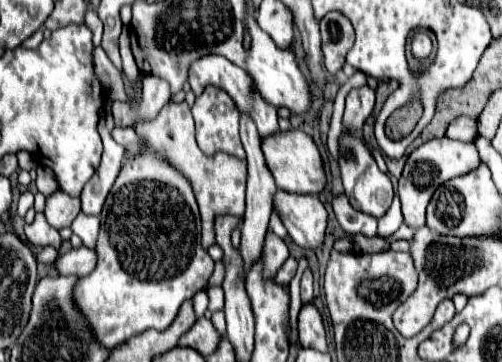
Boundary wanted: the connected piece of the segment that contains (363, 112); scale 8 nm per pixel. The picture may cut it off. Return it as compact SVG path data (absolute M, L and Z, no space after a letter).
M369 85L351 89L345 101L343 123L347 129L361 129L365 119L371 115L375 105L375 91Z

